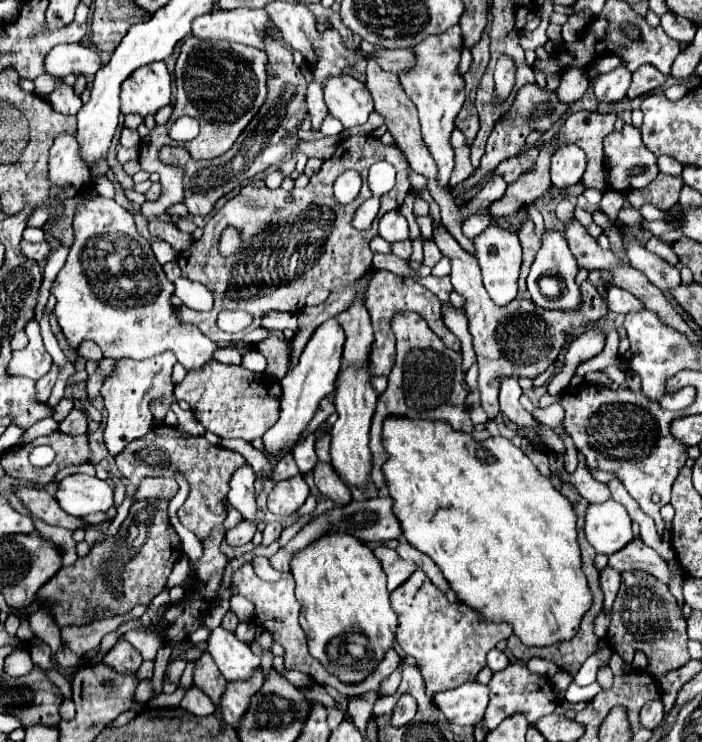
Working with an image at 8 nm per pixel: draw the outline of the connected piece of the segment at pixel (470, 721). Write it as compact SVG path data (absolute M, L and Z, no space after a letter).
M473 680L455 690L439 692L433 700L449 722L459 726L477 726L489 704L489 688Z

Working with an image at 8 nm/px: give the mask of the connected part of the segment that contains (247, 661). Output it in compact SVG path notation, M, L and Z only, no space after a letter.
M221 626L211 632L207 652L213 656L225 680L245 680L259 666L259 656L255 656L245 642L239 642L233 632Z

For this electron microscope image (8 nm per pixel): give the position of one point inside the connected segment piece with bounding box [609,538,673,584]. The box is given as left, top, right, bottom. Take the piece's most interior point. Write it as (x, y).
(636, 555)

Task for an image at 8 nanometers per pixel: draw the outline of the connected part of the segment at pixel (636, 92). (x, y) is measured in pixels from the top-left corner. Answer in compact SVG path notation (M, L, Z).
M641 66L633 72L633 82L627 90L627 98L637 98L643 96L655 88L661 88L665 84L667 76L663 76L655 66Z

